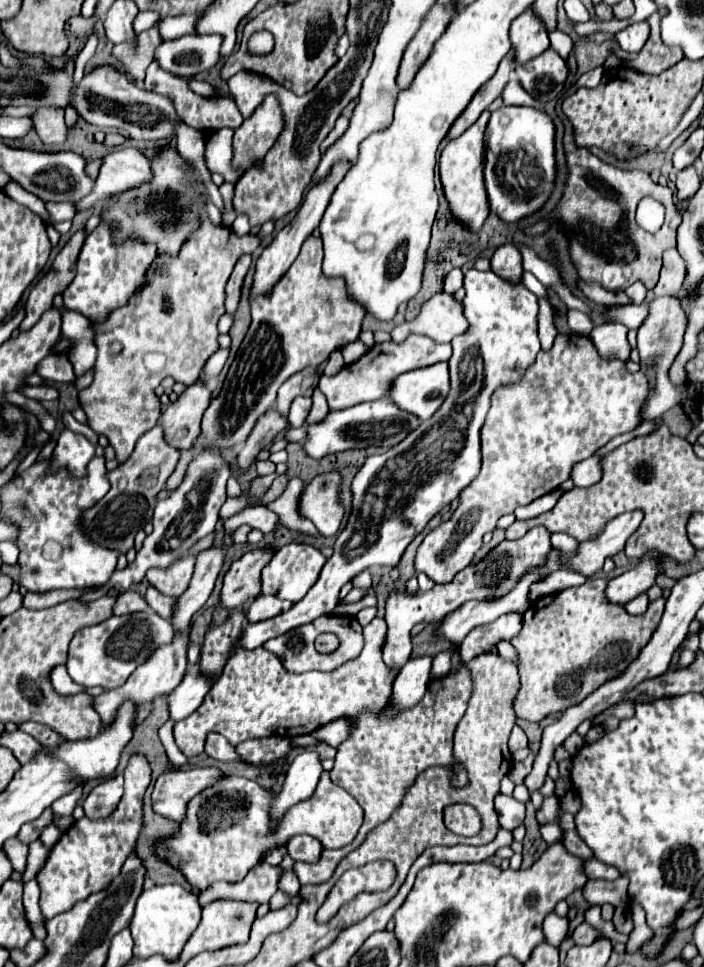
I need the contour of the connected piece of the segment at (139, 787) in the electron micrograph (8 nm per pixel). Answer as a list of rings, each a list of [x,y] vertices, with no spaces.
[[[136,753],[130,757],[124,769],[124,795],[110,819],[76,821],[60,841],[52,847],[44,867],[38,871],[36,881],[40,885],[39,906],[44,917],[49,920],[56,915],[69,911],[82,899],[98,893],[110,885],[110,879],[118,875],[122,863],[134,851],[136,839],[142,829],[142,797],[150,785],[150,765],[144,755]]]

